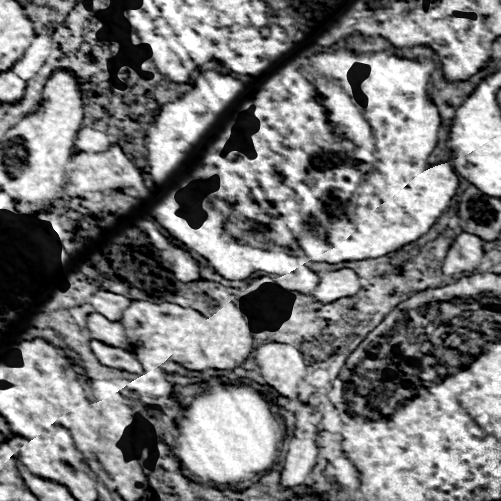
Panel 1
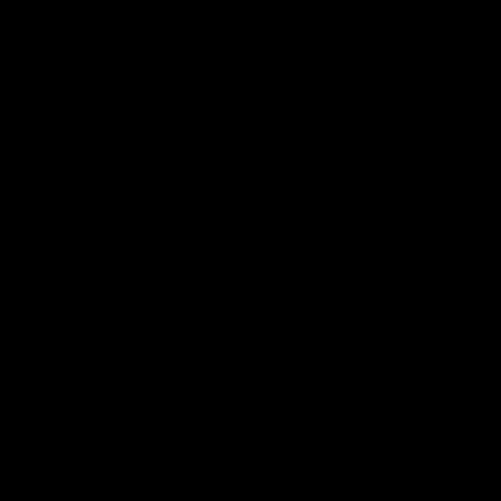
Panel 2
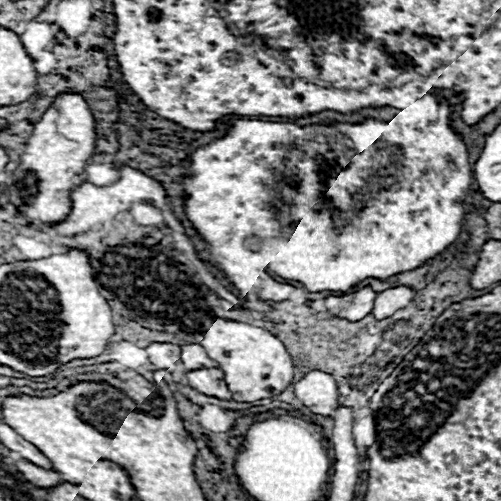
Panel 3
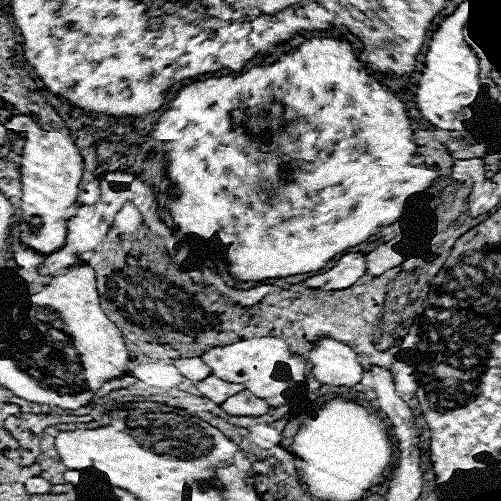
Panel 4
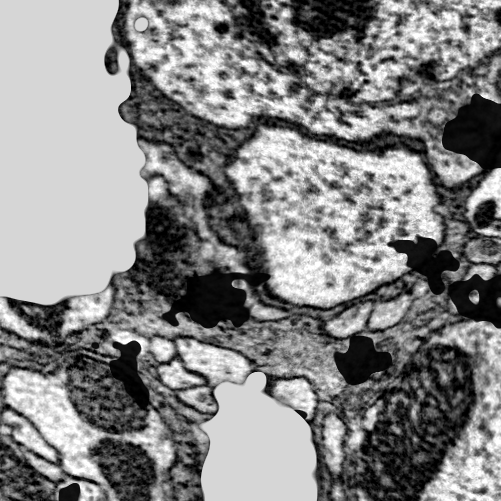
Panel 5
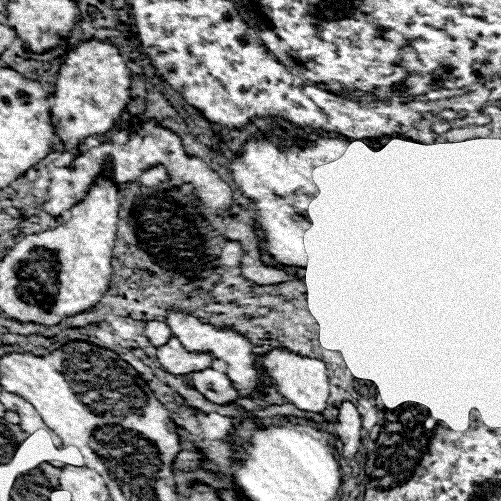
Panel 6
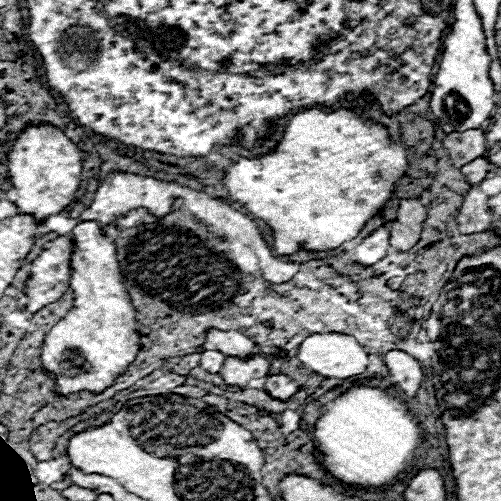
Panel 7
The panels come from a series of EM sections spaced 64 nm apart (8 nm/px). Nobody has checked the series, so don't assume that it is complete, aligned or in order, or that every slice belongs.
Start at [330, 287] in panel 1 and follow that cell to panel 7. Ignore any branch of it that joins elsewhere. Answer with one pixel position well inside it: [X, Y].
[405, 233]

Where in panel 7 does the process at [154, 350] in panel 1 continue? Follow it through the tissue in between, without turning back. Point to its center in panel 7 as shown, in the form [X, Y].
[231, 343]

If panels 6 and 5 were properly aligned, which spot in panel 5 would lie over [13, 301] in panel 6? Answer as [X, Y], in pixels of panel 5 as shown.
[19, 308]

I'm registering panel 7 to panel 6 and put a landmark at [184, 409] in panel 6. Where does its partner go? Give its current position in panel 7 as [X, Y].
[257, 423]

